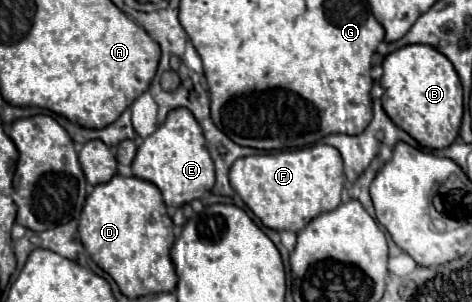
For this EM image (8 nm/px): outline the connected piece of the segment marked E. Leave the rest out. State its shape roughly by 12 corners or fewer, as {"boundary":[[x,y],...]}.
{"boundary":[[186,108],[138,146],[132,172],[166,206],[214,186],[202,128]]}

